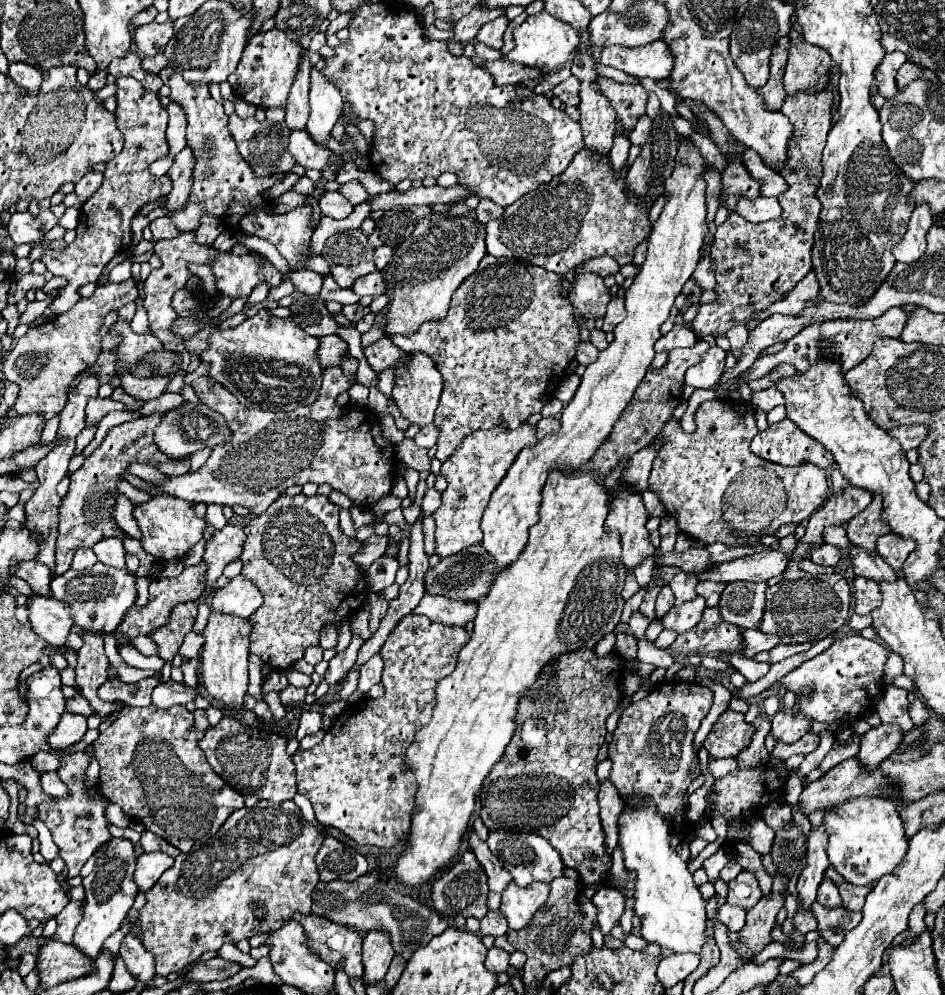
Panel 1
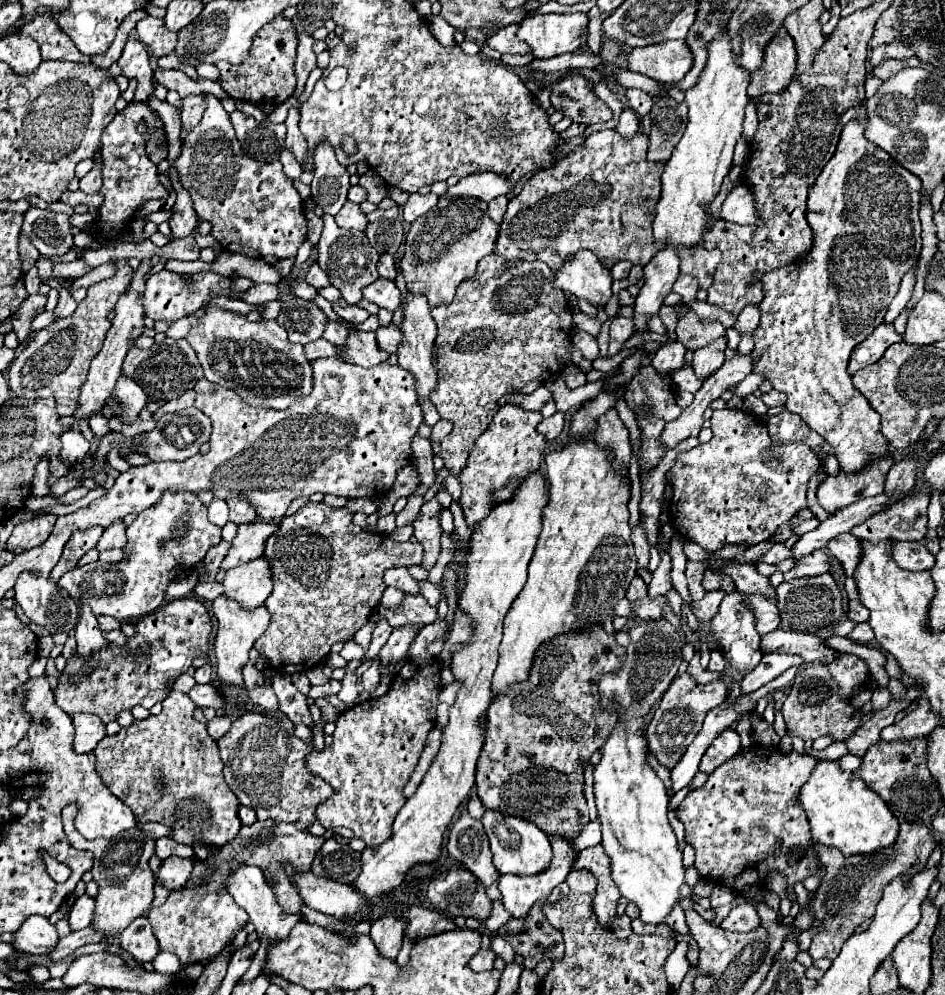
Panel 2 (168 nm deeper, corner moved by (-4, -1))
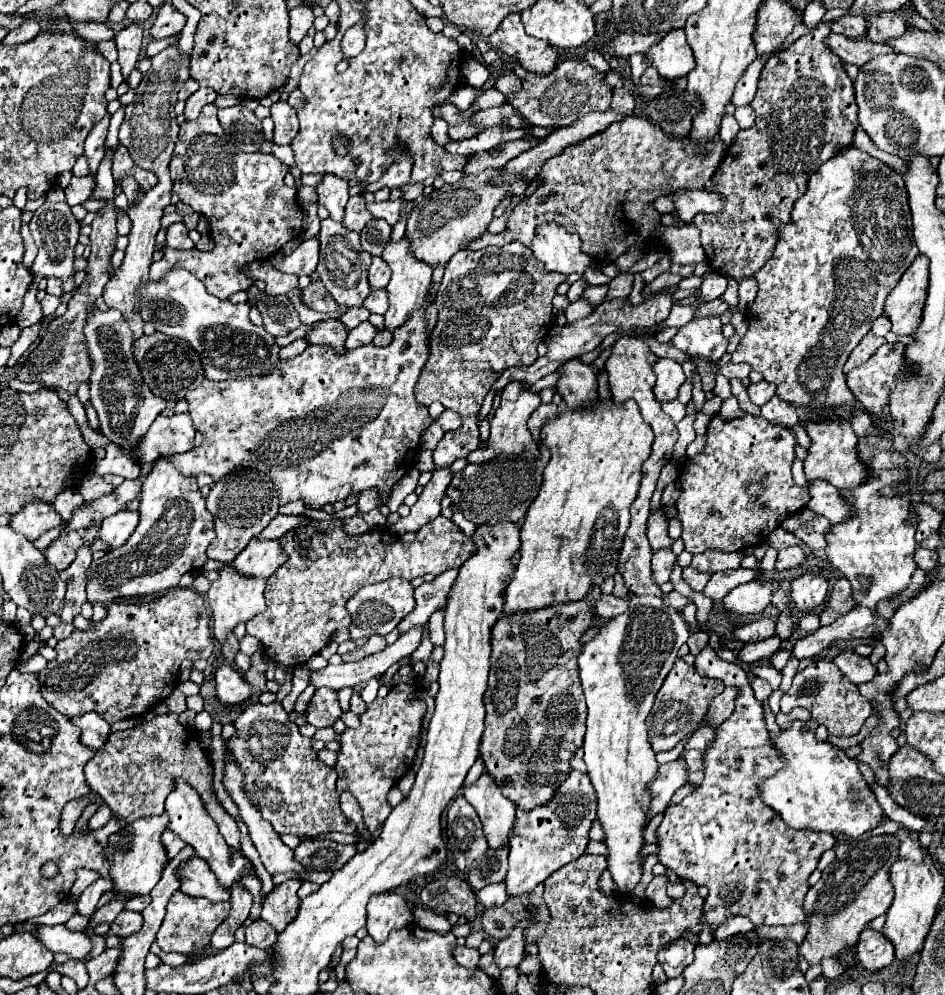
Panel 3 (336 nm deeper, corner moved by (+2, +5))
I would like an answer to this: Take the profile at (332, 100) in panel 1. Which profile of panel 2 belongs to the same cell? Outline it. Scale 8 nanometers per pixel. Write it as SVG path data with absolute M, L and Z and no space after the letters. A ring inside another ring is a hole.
M329 141L317 143L313 151L313 163L315 177L311 183L311 197L325 213L335 215L347 201L349 171L337 161L335 149Z

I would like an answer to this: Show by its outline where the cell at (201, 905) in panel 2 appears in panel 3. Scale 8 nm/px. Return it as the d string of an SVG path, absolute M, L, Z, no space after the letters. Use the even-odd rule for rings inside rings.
M177 891L167 905L167 915L157 933L157 945L165 953L185 953L185 955L199 953L209 945L213 931L221 925L221 921L227 917L227 913L229 913L229 903L213 905L211 901L205 901L199 897L189 897L185 893Z

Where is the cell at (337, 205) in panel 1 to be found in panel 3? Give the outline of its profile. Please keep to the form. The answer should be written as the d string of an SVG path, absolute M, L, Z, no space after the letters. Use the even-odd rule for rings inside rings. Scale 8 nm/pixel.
M353 195L349 199L349 205L345 209L345 217L343 217L343 225L349 229L349 231L355 231L355 233L361 233L363 227L367 223L373 221L373 215L367 211L365 207L365 199L361 195Z

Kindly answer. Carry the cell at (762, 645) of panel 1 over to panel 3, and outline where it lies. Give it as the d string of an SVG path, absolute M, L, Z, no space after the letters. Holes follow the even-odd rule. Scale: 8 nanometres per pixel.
M851 649L841 651L833 661L849 677L849 681L855 683L855 685L873 681L873 677L877 675L877 669L871 665L871 661L867 657L861 657L861 655L853 653Z

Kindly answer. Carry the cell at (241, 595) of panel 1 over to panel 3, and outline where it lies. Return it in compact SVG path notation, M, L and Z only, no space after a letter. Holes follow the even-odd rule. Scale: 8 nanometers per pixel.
M253 539L235 557L233 567L237 569L237 573L243 573L245 577L249 575L269 579L271 573L275 573L277 567L287 559L289 557L285 557L283 547L277 539Z

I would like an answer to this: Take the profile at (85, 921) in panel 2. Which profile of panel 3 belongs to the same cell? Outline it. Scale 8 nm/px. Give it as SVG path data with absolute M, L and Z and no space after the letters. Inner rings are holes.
M97 879L97 881L93 881L93 883L83 891L83 895L81 895L79 901L77 901L79 913L85 915L85 917L91 917L93 911L95 911L95 907L97 907L99 897L101 897L103 893L111 891L111 889L113 889L113 881L111 881L111 879Z

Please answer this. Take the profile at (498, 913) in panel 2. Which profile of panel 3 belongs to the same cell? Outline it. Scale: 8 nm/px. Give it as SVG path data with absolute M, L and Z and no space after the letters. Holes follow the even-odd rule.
M497 883L497 885L487 885L485 889L481 889L477 893L479 901L483 907L493 907L493 905L501 905L509 899L507 891L505 891L505 885L503 883Z

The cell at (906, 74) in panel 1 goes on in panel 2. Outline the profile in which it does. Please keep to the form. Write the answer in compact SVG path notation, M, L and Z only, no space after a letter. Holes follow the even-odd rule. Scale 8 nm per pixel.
M911 57L911 59L907 59L907 61L897 61L897 59L883 61L879 67L873 69L873 73L875 73L875 77L887 81L887 79L891 79L895 73L899 73L901 69L905 69L905 67L913 67L913 65L921 65L921 67L927 67L927 69L929 69L929 65L923 65L921 61L917 61L915 57Z

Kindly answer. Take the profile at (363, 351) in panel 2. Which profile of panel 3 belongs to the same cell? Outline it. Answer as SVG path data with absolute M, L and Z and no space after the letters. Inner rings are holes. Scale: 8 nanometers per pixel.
M325 319L319 321L307 335L305 341L311 345L331 345L337 353L345 353L345 337L347 337L347 329L335 321L335 319Z

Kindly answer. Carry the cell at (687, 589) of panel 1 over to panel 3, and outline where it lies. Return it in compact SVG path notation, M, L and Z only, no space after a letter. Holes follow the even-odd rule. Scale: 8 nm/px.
M687 567L683 571L683 579L693 591L703 591L705 585L709 583L709 579L711 579L711 573L701 573L701 571L693 569L693 567Z

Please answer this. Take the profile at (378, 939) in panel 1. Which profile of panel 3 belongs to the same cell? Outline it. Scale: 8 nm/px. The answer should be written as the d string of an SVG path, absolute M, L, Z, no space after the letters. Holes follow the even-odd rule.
M381 893L371 897L367 905L367 931L377 943L383 943L389 931L409 923L413 923L413 913L401 895Z

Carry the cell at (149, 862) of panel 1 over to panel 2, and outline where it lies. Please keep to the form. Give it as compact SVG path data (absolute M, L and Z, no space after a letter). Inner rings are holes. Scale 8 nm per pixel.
M173 855L169 859L163 859L163 863L157 871L157 879L167 889L179 889L179 887L183 887L183 883L187 883L187 879L191 875L191 867L193 867L191 859L179 859Z

